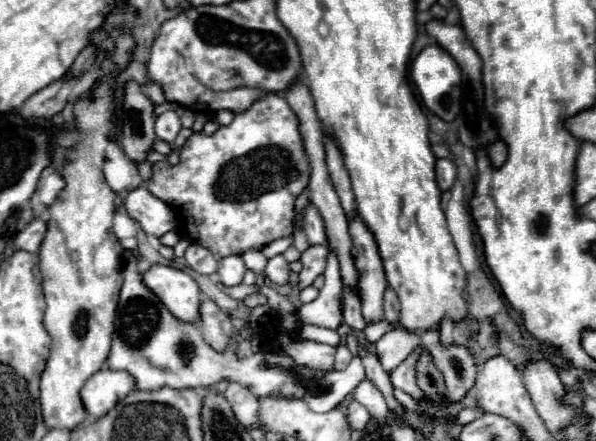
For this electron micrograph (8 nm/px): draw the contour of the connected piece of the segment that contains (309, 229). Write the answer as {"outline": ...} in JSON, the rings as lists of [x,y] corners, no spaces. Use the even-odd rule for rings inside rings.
{"outline":[[[312,203],[304,211],[304,233],[310,241],[310,245],[324,245],[328,241],[324,221],[322,221],[318,209]]]}

